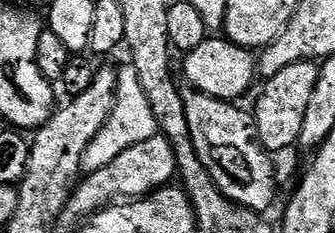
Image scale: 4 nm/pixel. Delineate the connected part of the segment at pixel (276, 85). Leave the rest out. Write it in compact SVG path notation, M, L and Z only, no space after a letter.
M288 61L263 86L263 95L253 105L259 143L269 152L280 152L294 147L299 141L305 124L305 108L309 96L317 88L319 66L314 61Z

